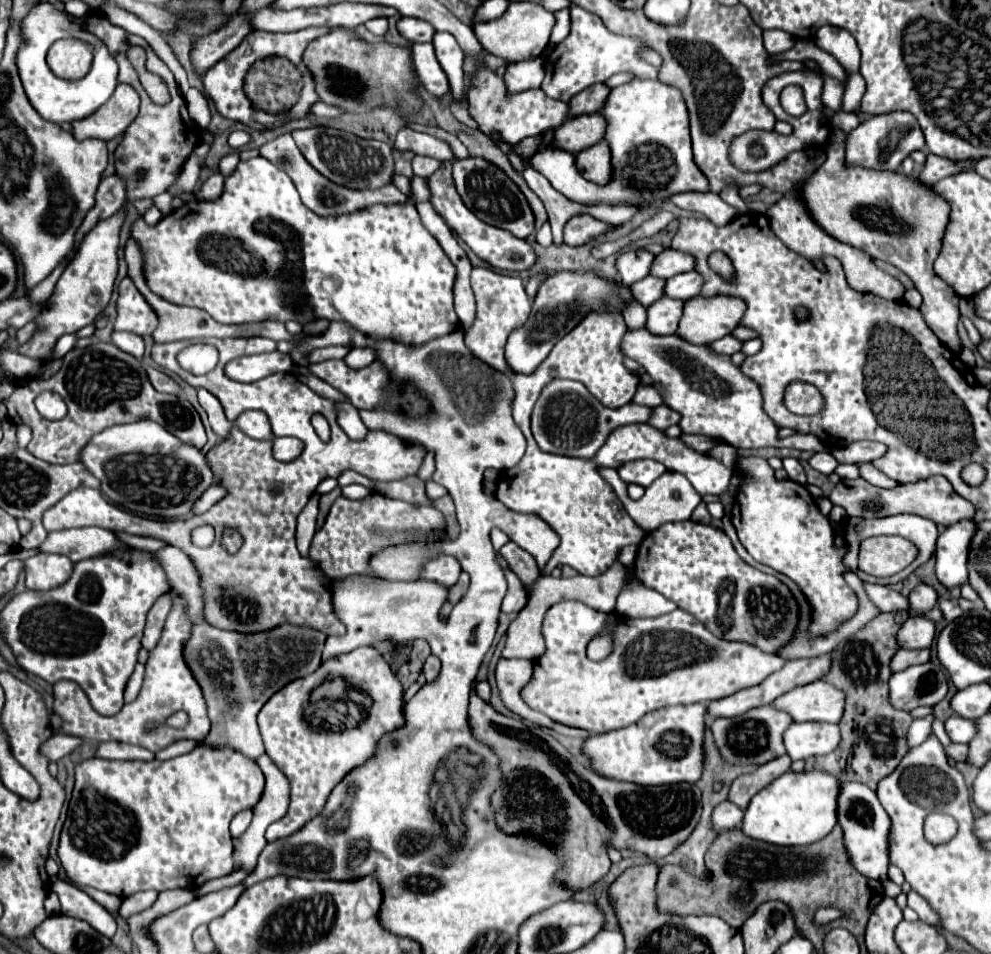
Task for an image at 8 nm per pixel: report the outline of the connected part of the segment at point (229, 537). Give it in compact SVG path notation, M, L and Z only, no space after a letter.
M223 530L223 538L221 538L221 546L229 552L229 554L235 554L239 550L239 546L243 544L243 538L237 530Z

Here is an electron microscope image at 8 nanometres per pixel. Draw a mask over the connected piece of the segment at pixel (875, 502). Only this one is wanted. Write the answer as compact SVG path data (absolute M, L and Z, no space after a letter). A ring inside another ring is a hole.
M931 476L931 478L919 480L915 484L899 484L893 490L883 490L883 488L871 486L863 478L841 480L829 494L829 500L835 506L843 506L849 516L859 516L859 518L885 518L885 516L895 516L895 514L917 514L917 516L933 520L939 526L951 526L959 520L973 520L973 516L975 516L975 508L971 506L971 502L965 502L965 498L959 498L959 494L955 494L951 484L943 476Z

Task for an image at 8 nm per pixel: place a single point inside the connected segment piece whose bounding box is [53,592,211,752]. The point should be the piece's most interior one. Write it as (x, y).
(169, 686)

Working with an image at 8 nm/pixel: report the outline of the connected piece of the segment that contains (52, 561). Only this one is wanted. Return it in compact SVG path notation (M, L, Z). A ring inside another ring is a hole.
M35 554L25 564L25 586L29 590L49 590L67 582L73 572L73 564L67 556L59 554Z

